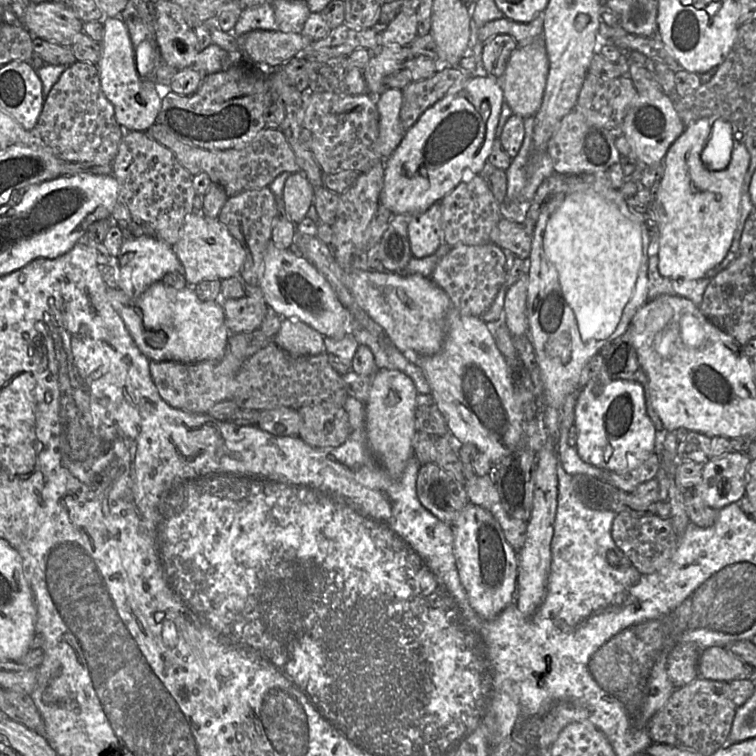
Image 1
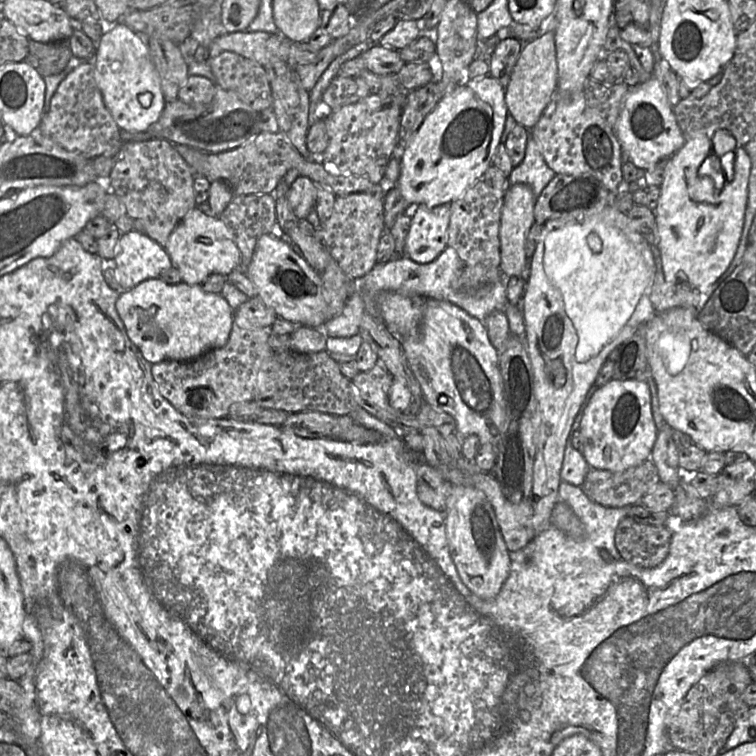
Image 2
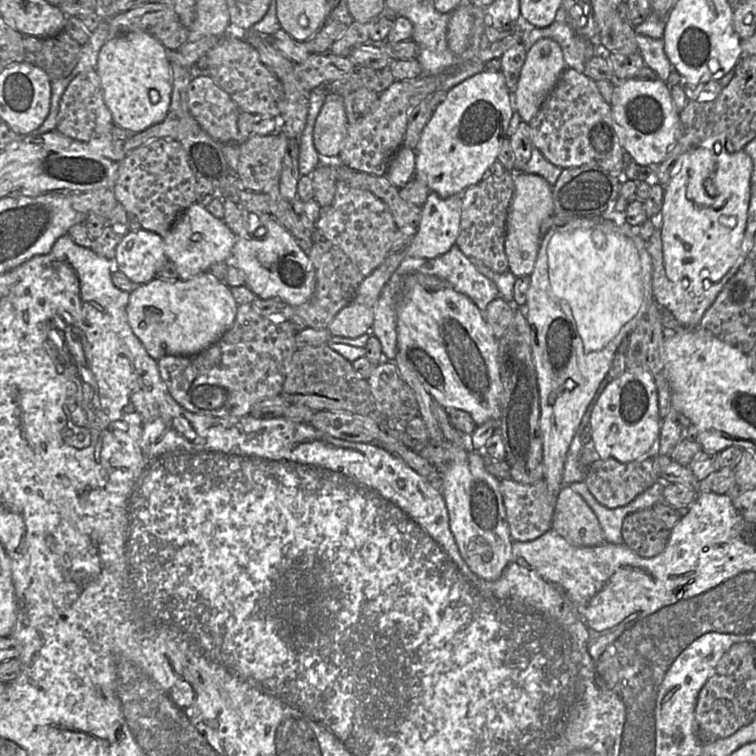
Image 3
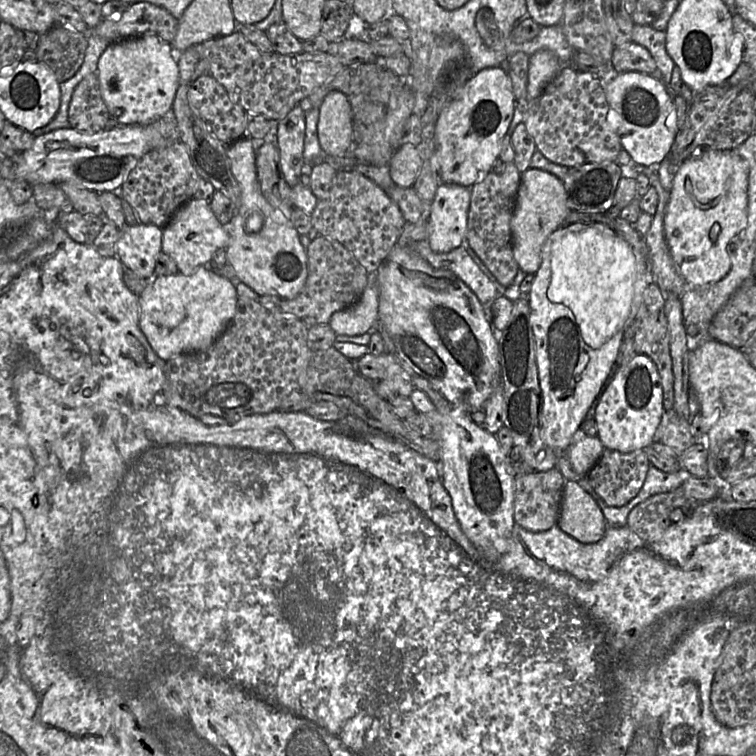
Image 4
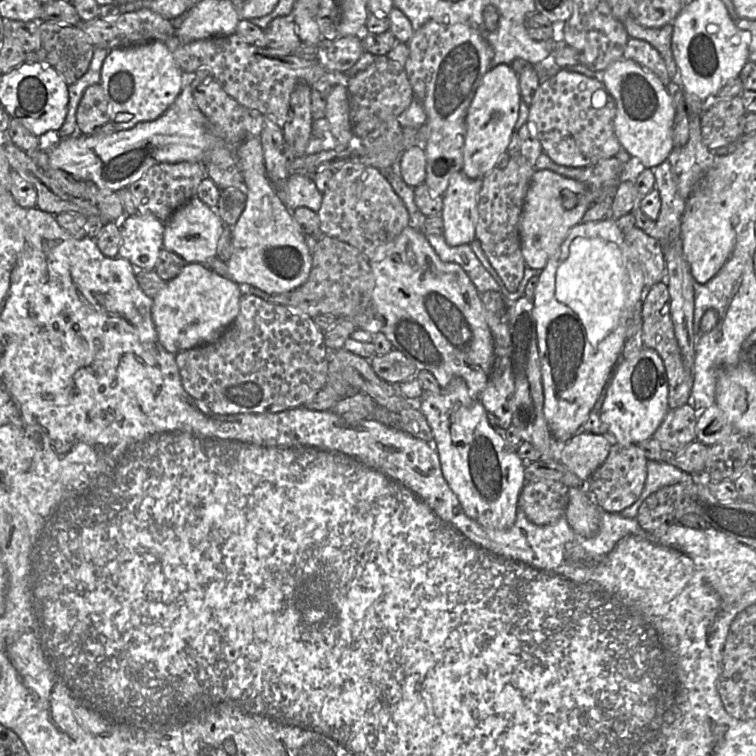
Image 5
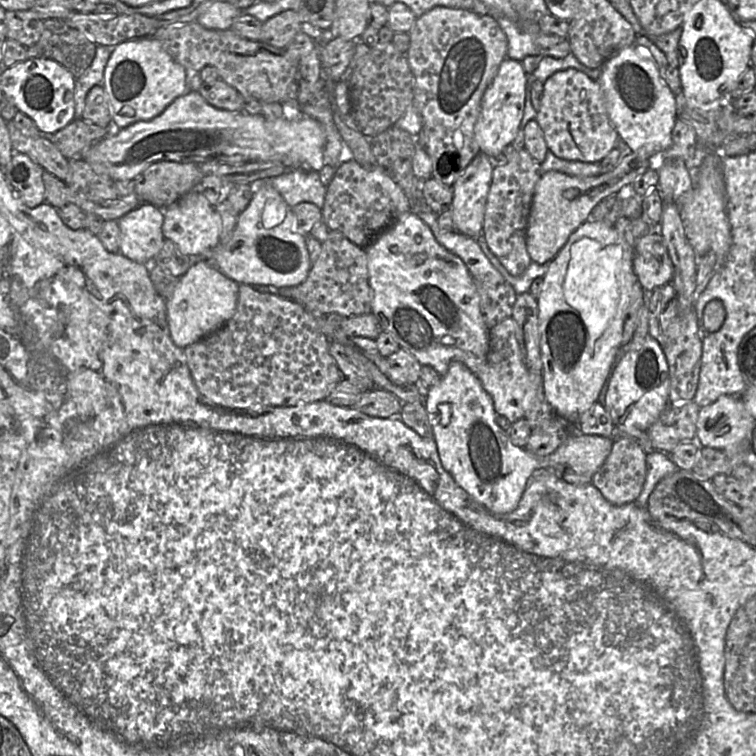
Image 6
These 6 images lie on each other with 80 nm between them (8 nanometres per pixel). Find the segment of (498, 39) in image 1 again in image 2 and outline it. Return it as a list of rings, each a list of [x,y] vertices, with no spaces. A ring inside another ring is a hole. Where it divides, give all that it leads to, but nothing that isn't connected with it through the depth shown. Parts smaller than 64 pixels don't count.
[[[515,37],[501,40],[488,59],[489,75],[506,89],[514,66],[522,51],[524,42]]]

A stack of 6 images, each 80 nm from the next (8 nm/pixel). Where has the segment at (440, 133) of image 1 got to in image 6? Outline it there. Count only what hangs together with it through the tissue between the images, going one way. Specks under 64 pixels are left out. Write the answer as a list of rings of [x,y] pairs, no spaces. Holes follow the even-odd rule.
[[[506,58],[501,63],[483,95],[480,114],[474,126],[474,139],[480,153],[494,159],[506,146],[512,144],[523,118],[528,81],[529,75],[525,73],[520,61]]]

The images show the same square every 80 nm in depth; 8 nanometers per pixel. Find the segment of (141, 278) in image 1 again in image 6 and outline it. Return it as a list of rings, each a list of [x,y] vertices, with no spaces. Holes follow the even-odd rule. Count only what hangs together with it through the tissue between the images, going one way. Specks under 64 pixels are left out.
[[[142,203],[117,220],[120,230],[119,252],[138,263],[150,265],[162,248],[164,210]]]

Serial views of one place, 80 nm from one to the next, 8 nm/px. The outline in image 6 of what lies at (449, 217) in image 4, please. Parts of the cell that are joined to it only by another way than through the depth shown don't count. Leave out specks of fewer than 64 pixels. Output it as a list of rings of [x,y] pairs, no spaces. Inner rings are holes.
[[[479,153],[456,179],[450,208],[455,231],[476,238],[482,233],[494,159]]]

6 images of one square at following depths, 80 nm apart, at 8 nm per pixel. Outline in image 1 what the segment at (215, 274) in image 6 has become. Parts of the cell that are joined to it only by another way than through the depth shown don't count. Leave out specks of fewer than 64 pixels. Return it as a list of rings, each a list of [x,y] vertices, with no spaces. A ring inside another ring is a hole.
[[[162,280],[151,284],[137,298],[108,287],[107,298],[139,350],[151,361],[198,363],[220,360],[224,356],[230,332],[221,299],[202,301],[192,286],[175,289]]]

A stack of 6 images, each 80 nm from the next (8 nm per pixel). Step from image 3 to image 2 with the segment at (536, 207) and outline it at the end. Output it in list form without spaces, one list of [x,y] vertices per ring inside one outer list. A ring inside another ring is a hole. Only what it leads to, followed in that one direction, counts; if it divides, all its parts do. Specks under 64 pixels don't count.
[[[526,184],[511,185],[504,197],[500,226],[500,271],[505,279],[521,277],[528,270],[527,235],[535,223],[536,196]]]

